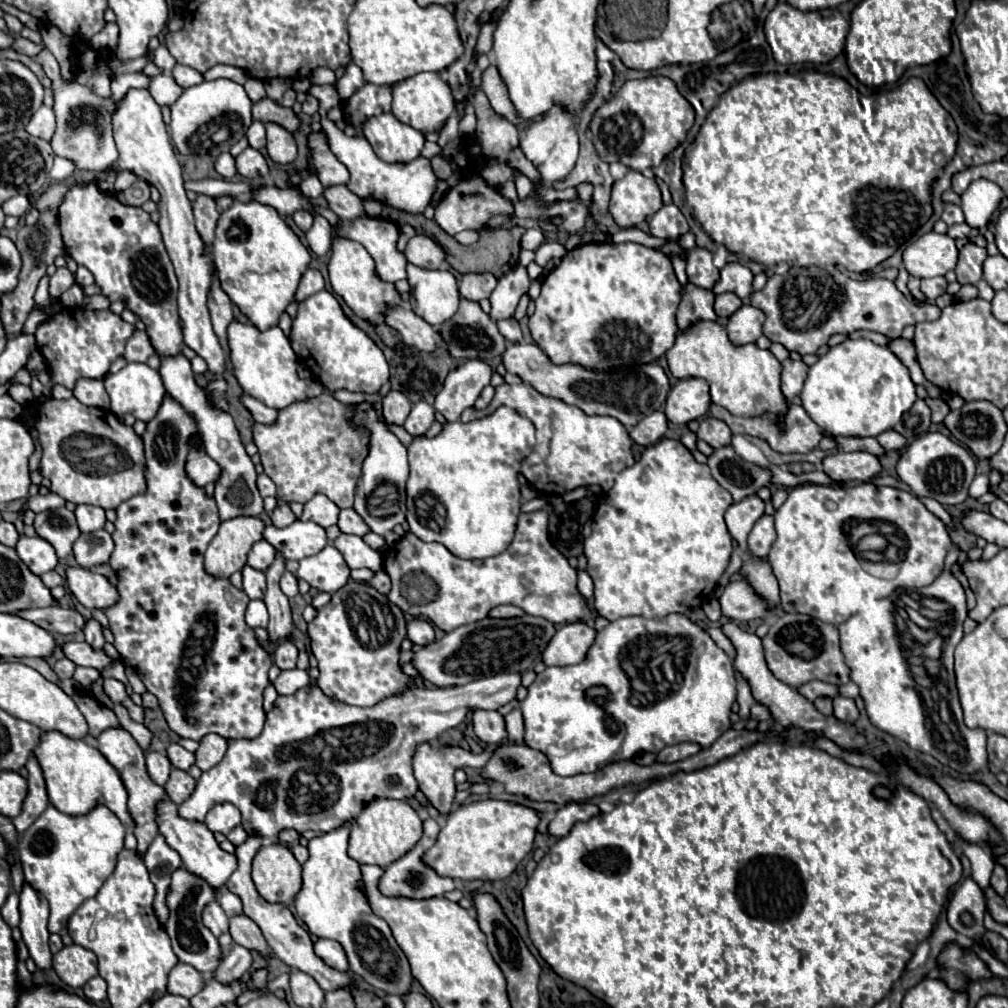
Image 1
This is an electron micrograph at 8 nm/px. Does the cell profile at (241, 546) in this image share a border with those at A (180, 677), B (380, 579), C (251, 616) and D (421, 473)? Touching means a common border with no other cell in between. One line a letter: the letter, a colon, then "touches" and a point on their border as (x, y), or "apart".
A: touches (203, 558)
B: apart
C: apart
D: apart

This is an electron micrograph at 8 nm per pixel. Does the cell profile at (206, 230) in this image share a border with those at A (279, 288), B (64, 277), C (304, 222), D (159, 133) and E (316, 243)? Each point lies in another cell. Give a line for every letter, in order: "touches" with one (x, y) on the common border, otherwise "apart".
A: touches (214, 231)
B: apart
C: apart
D: touches (196, 228)
E: apart

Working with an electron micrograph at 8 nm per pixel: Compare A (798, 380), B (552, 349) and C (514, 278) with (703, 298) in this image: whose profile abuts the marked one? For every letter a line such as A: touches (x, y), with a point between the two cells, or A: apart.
A: apart
B: touches (676, 309)
C: apart

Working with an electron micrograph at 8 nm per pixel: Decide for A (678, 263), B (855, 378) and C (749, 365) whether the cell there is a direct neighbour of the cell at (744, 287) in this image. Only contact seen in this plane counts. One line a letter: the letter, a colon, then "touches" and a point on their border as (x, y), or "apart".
A: apart
B: apart
C: apart

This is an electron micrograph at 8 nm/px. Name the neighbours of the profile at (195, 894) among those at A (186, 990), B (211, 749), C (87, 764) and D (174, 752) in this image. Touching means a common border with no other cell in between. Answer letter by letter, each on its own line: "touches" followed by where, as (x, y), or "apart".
A: touches (194, 967)
B: apart
C: apart
D: apart

